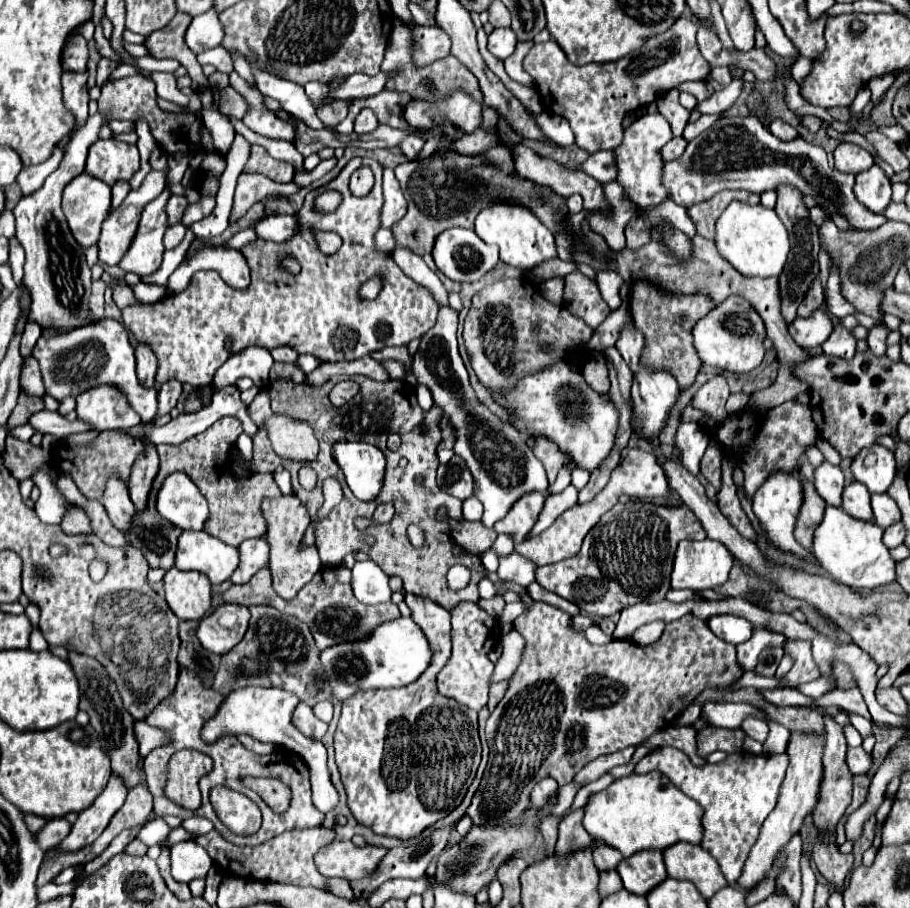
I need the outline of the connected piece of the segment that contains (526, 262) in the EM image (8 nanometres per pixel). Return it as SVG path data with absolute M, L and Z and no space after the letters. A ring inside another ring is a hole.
M491 204L489 208L483 208L477 218L475 218L475 232L477 236L487 242L487 244L495 244L499 246L501 252L501 260L505 264L523 268L525 274L535 268L537 264L555 258L555 238L551 234L551 230L547 230L547 226L543 226L543 222L539 222L539 218L535 218L535 214L531 214L531 210L527 210L525 206L515 206L515 204Z

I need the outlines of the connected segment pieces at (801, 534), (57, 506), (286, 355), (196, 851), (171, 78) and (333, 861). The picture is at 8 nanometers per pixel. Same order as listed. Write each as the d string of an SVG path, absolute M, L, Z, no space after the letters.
M807 480L801 482L803 490L805 490L805 504L801 508L799 520L797 520L797 528L795 528L795 538L801 546L805 546L807 550L811 548L813 542L813 532L819 526L819 522L823 520L825 514L825 500L815 492L815 486Z
M37 470L31 480L35 482L35 486L41 490L41 496L35 504L35 512L39 516L41 522L51 522L51 524L61 524L63 516L67 514L69 508L73 508L75 504L71 504L57 488L57 484L51 480L49 470Z
M281 346L281 348L275 348L271 354L273 354L273 358L275 358L277 362L283 362L283 364L295 362L295 358L299 356L295 350L291 350L291 348L287 348L287 346L285 346L285 348L283 348L283 346Z
M177 842L167 844L171 854L171 874L177 882L191 882L195 878L205 878L213 860L207 850L197 842Z
M153 72L151 77L159 97L183 107L188 105L189 97L177 88L176 78L172 73Z
M335 840L315 854L315 866L327 878L359 880L370 876L387 852L383 847L359 848L351 840Z

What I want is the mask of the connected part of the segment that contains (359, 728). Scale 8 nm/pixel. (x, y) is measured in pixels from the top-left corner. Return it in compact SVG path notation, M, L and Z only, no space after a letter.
M407 594L407 606L413 610L413 620L425 632L433 660L427 672L409 686L387 688L387 690L361 690L353 698L343 700L343 712L335 730L335 762L339 776L347 794L347 806L355 820L375 834L397 836L409 840L419 836L427 826L435 824L451 810L455 810L467 788L471 786L477 766L481 762L481 740L477 726L477 712L455 702L453 698L443 698L435 690L437 672L447 664L451 656L451 616L439 604Z

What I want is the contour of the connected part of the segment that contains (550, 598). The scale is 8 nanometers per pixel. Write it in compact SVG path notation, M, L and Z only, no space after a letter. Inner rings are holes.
M533 582L533 584L527 588L527 594L531 594L531 598L537 600L537 602L547 602L547 604L557 606L557 608L573 614L573 616L579 614L579 608L577 608L573 602L567 602L565 598L561 598L561 596L557 596L557 594L545 590L545 588L541 588L541 586L537 586L537 582Z

